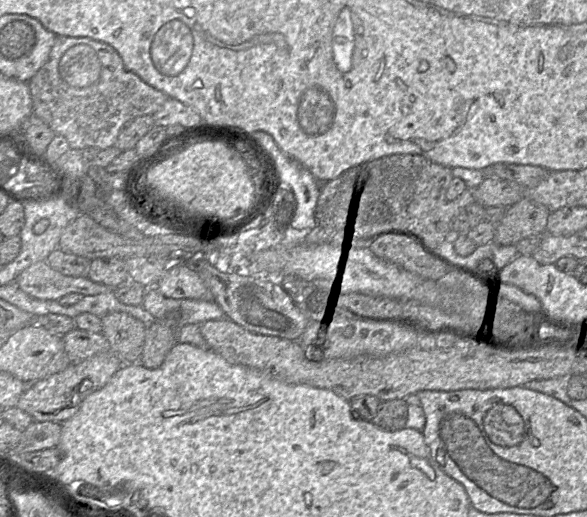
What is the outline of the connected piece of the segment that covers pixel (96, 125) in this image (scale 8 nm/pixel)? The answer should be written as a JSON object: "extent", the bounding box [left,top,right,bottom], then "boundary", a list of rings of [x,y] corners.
{"extent":[27,36,169,149],"boundary":[[[56,36],[48,61],[27,84],[32,114],[64,136],[74,149],[114,146],[124,124],[141,115],[153,115],[169,98],[126,70],[113,47],[87,37]]]}

